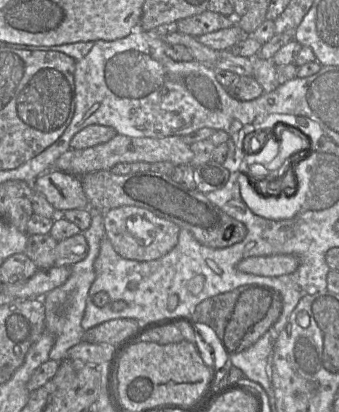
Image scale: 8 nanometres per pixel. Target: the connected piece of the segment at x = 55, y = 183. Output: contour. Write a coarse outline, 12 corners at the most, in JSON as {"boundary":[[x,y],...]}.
{"boundary":[[50,169],[32,185],[58,214],[88,208],[78,176]]}

